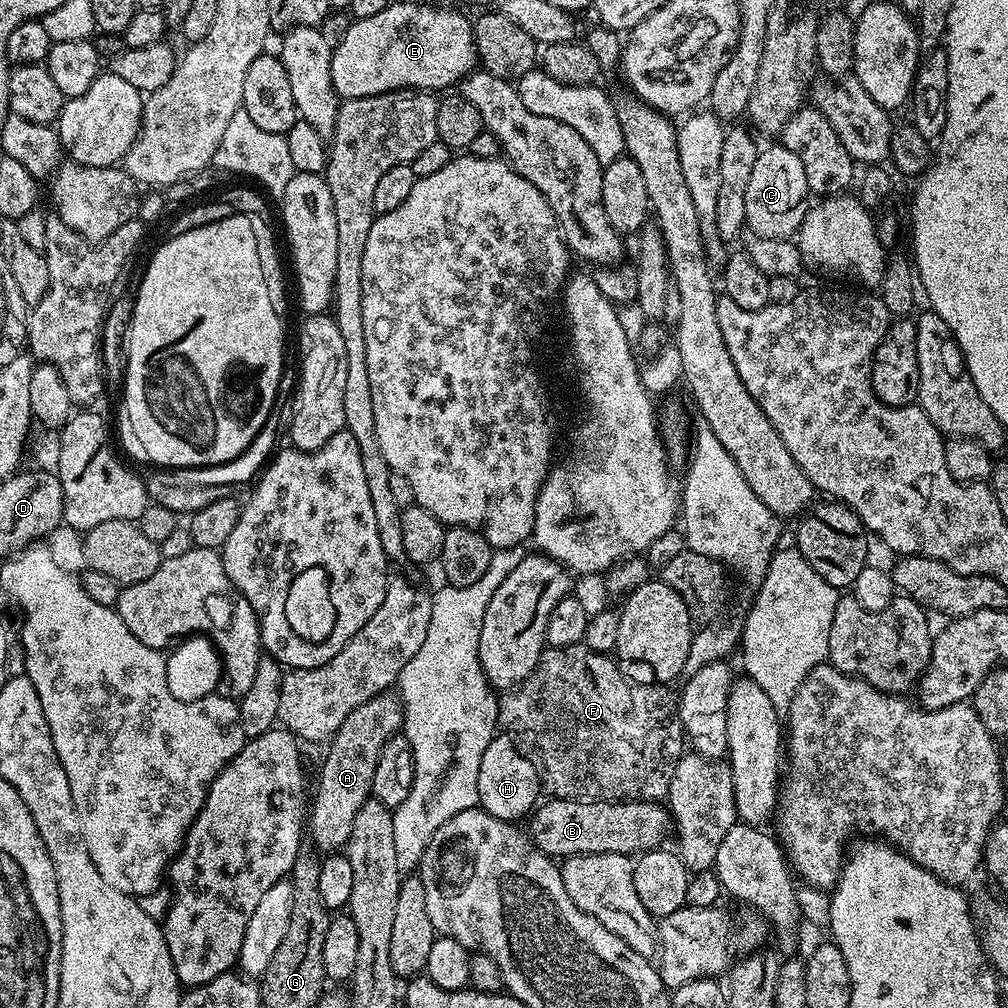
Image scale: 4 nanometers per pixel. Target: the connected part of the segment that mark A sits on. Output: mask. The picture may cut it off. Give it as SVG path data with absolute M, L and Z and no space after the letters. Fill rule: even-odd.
M381 694L362 702L358 710L351 712L342 722L342 726L336 735L332 737L327 745L328 757L324 760L324 765L320 768L320 781L316 784L316 798L311 799L310 811L306 816L307 831L312 831L312 840L317 844L315 847L321 853L332 854L343 849L348 843L354 830L354 818L358 815L358 810L372 796L372 783L374 782L374 766L378 766L378 758L382 754L384 744L392 736L397 735L404 726L404 706L400 702L399 695Z

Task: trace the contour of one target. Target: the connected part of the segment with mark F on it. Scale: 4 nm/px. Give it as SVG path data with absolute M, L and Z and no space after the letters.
M575 644L574 646L566 646L565 648L549 648L545 647L544 653L540 656L540 664L537 668L533 670L533 672L528 675L528 677L521 682L521 684L517 684L515 688L505 691L503 695L499 697L498 703L500 705L500 709L498 710L498 724L499 727L502 726L504 728L503 731L505 733L511 734L516 741L516 748L519 752L525 756L525 758L532 763L534 766L534 770L538 774L538 778L540 779L541 789L549 797L558 799L558 800L623 800L625 802L630 800L651 800L653 802L660 802L665 799L668 795L668 791L670 790L670 778L674 778L674 766L678 766L678 762L680 761L680 757L685 755L686 752L686 735L684 731L684 727L680 722L680 713L678 711L678 696L674 691L671 692L671 687L665 686L660 682L651 682L652 684L631 684L630 681L627 680L626 677L620 673L621 665L617 663L615 659L609 658L603 652L592 652L591 649L585 647L584 644Z

